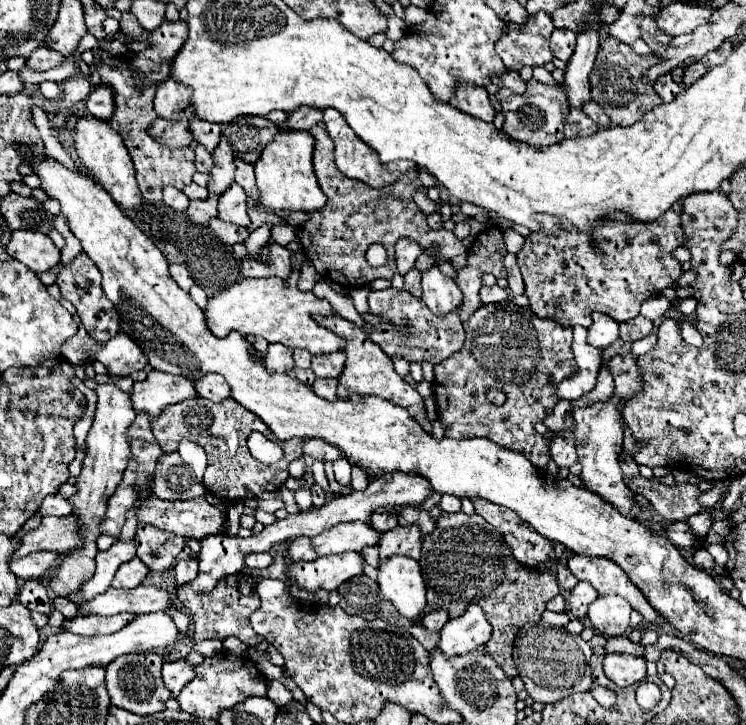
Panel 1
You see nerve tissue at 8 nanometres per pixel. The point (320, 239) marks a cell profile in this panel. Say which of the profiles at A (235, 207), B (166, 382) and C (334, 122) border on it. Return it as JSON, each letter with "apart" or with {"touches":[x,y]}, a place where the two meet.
{"A":"apart","B":"apart","C":{"touches":[356,179]}}

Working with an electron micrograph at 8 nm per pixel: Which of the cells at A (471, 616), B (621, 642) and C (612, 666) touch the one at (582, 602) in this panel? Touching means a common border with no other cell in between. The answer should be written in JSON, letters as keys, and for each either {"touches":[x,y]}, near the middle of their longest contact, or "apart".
{"A":"apart","B":"apart","C":"apart"}

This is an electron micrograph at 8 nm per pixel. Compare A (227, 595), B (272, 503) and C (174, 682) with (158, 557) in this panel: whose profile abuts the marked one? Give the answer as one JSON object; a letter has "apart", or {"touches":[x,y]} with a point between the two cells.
{"A":"apart","B":"apart","C":"apart"}

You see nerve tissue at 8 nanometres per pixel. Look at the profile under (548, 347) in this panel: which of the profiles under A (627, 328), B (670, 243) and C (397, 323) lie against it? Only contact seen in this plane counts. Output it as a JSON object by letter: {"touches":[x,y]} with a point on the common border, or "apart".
{"A":"apart","B":{"touches":[548,318]},"C":{"touches":[461,346]}}

